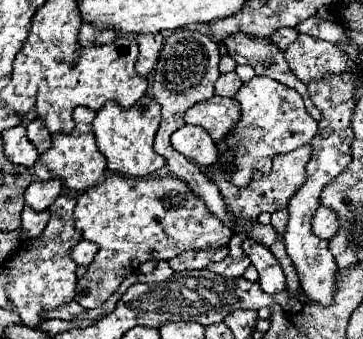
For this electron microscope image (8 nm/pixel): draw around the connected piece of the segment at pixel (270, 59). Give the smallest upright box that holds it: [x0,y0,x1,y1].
[226,34,320,120]

